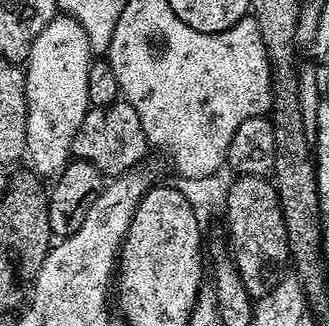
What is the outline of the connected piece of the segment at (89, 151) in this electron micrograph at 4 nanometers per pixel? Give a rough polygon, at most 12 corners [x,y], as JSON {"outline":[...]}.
{"outline":[[120,99],[87,110],[70,152],[114,179],[142,166],[149,142]]}

